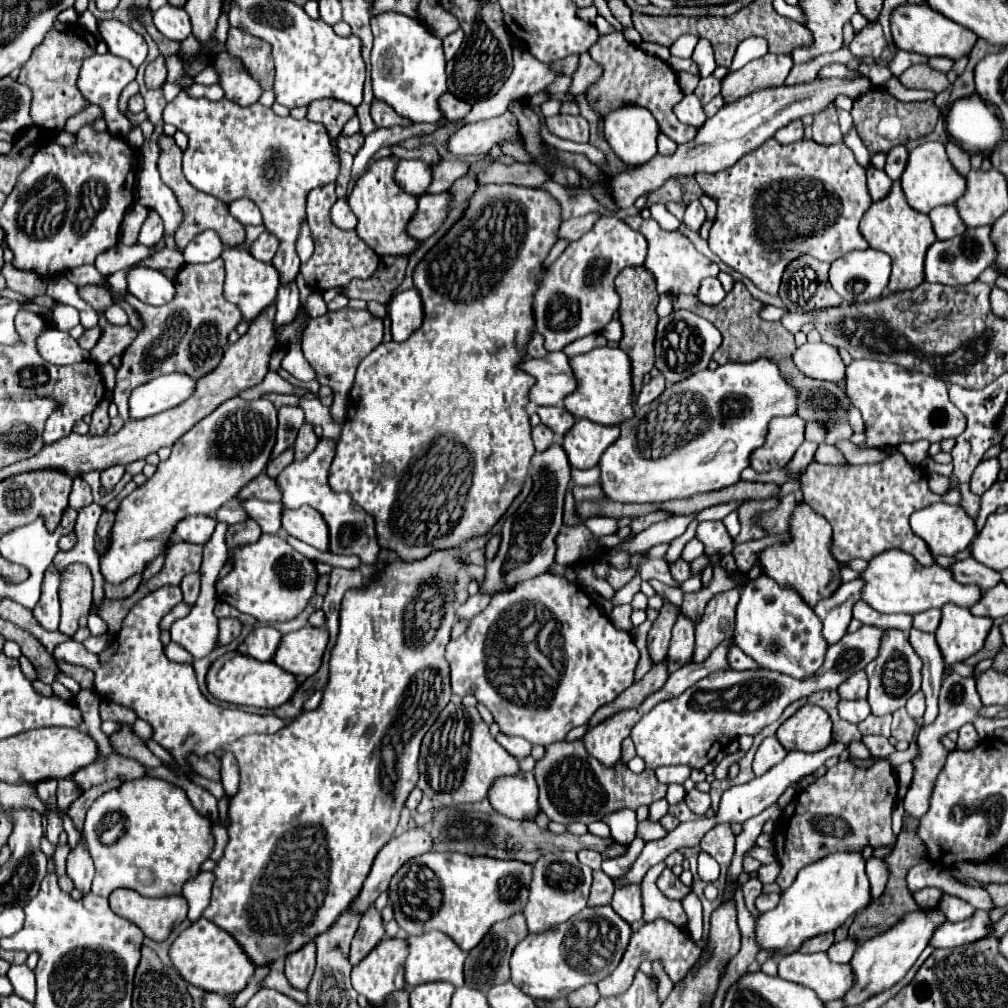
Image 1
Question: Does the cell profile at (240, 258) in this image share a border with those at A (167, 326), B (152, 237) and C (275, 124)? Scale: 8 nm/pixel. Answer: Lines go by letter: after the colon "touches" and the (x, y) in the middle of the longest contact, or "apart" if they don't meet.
A: touches (222, 290)
B: apart
C: touches (277, 271)

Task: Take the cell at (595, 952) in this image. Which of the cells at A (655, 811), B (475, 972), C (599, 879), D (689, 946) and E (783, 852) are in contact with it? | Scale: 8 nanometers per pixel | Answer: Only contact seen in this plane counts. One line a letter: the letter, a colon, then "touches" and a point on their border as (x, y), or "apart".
A: apart
B: touches (512, 953)
C: touches (598, 906)
D: touches (620, 959)
E: apart

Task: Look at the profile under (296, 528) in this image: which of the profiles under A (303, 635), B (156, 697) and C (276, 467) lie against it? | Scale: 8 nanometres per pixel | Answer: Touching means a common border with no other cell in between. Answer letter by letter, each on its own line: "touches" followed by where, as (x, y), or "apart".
A: apart
B: apart
C: apart

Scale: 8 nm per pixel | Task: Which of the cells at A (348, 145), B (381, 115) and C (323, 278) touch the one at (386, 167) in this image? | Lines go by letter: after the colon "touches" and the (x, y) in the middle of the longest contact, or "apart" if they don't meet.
A: apart
B: apart
C: touches (366, 243)

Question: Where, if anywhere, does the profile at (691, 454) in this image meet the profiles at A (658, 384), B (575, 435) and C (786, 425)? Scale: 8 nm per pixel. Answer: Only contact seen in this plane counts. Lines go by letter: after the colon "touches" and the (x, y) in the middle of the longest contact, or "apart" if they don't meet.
A: touches (653, 400)
B: touches (610, 445)
C: touches (766, 434)

